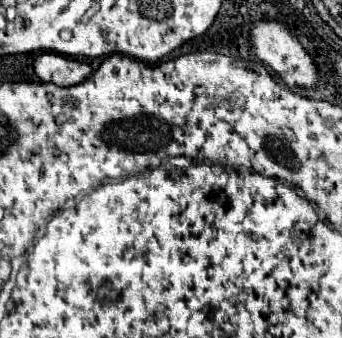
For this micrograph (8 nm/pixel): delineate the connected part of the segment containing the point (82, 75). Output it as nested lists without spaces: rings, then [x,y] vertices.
[[[43,52],[33,62],[35,74],[43,82],[53,82],[57,86],[75,86],[91,74],[91,66],[85,60],[61,56],[55,52]]]

